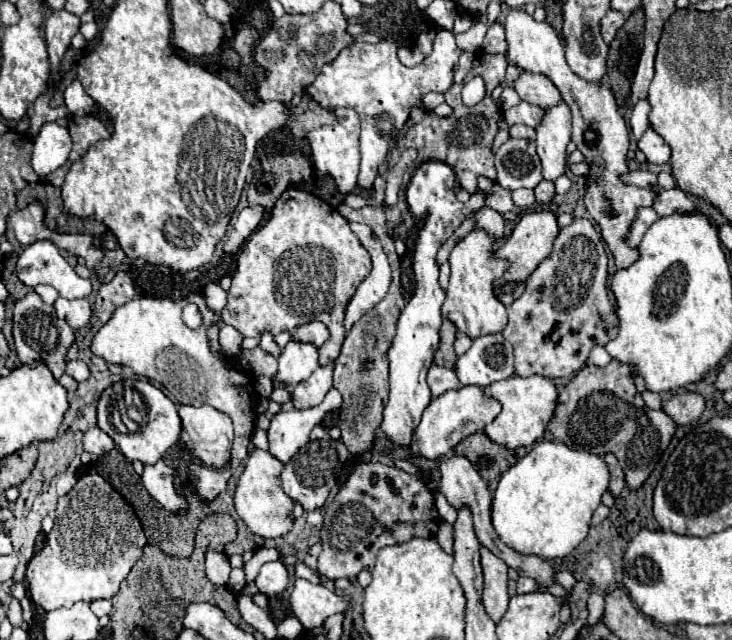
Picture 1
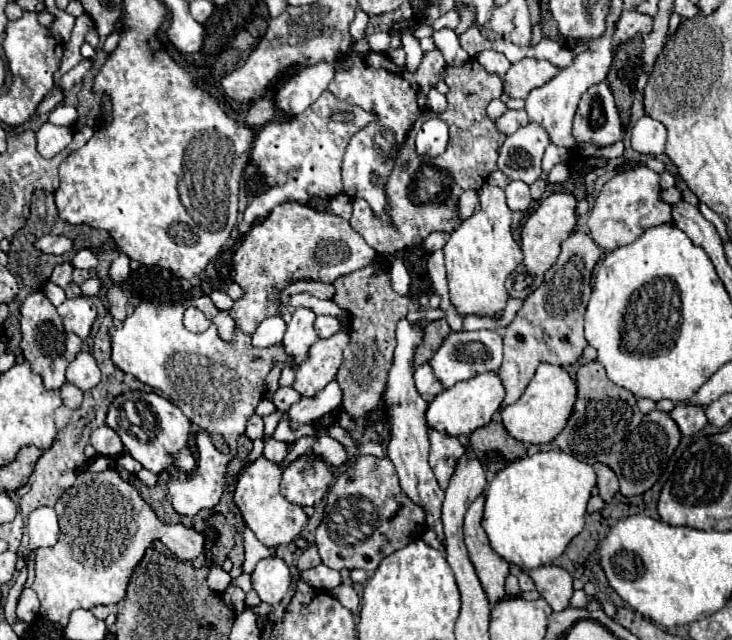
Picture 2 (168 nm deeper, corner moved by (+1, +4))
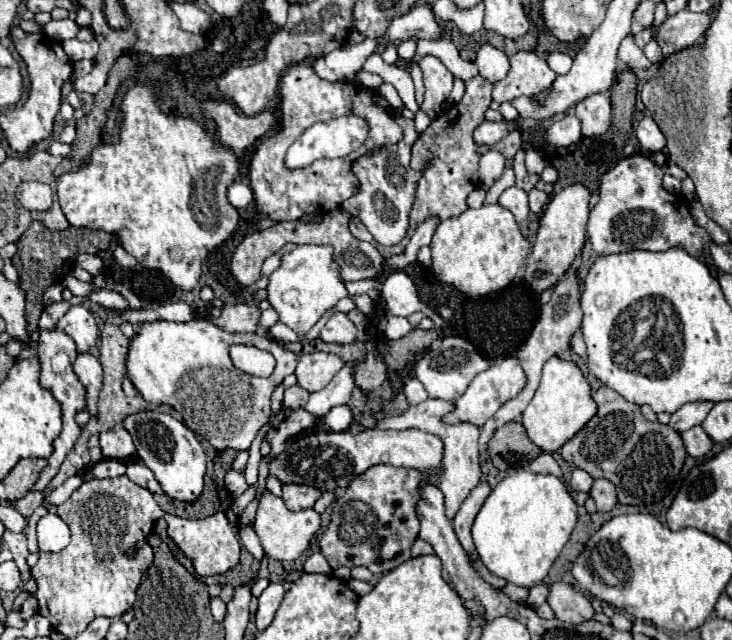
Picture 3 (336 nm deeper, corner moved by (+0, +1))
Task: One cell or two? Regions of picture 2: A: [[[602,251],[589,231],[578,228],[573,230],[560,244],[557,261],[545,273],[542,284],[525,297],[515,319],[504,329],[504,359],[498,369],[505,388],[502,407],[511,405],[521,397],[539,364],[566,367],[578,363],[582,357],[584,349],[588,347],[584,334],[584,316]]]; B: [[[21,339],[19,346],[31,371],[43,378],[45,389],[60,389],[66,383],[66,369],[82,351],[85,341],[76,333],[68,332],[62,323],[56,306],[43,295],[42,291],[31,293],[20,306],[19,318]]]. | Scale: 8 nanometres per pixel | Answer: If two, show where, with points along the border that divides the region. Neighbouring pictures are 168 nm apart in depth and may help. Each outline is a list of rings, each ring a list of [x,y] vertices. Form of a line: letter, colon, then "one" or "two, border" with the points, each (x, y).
A: one
B: one

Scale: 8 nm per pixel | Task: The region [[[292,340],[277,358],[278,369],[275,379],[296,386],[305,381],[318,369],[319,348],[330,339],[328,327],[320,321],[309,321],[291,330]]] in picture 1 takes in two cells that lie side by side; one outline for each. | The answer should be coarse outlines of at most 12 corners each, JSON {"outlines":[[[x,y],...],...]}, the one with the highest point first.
{"outlines":[[[320,321],[295,327],[292,340],[311,342],[319,348],[331,337]],[[290,340],[275,379],[296,386],[318,369],[319,347]]]}

